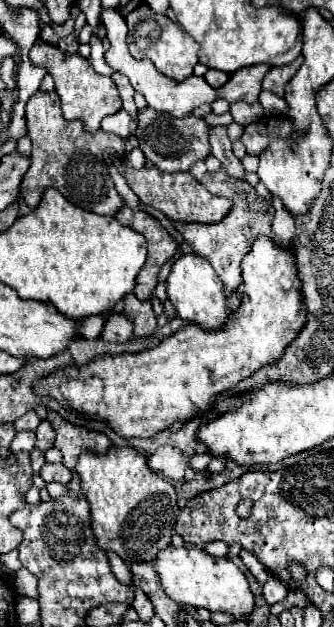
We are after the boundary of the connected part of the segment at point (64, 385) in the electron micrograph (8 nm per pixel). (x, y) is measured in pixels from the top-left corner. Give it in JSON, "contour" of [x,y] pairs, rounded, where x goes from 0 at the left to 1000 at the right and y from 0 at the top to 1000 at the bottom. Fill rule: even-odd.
{"contour":[[[775,376],[757,386],[751,402],[734,405],[728,418],[728,472],[722,488],[686,501],[674,520],[638,526],[602,526],[590,517],[554,517],[542,526],[494,539],[476,552],[428,558],[416,565],[302,568],[260,584],[183,584],[141,603],[105,609],[105,622],[129,632],[159,632],[195,651],[266,660],[320,673],[368,699],[452,699],[470,689],[512,683],[524,673],[560,673],[584,660],[614,657],[638,648],[650,628],[698,619],[716,606],[751,600],[769,587],[811,581],[841,571],[859,549],[907,523],[913,491],[901,478],[901,456],[883,431],[883,411],[865,399],[823,392],[799,376]]]}

